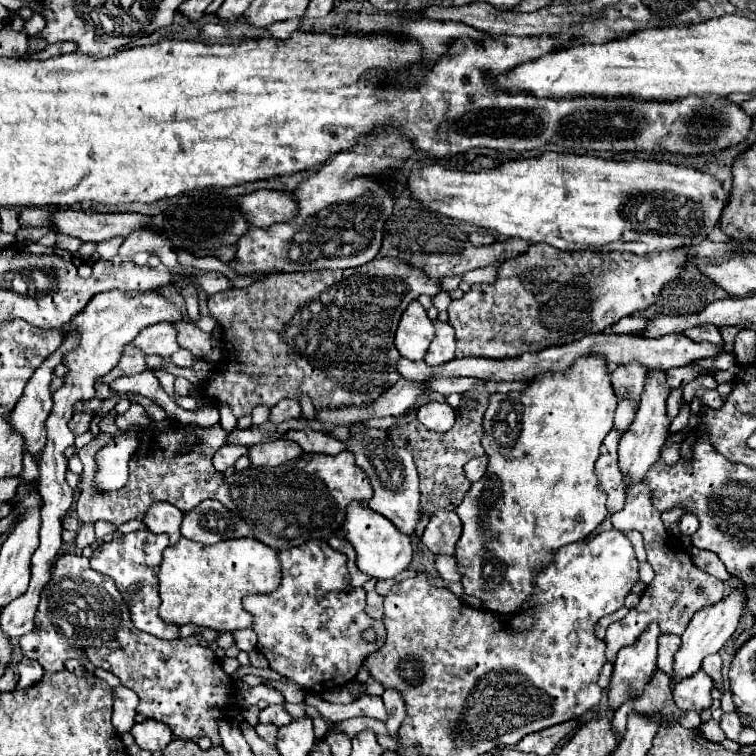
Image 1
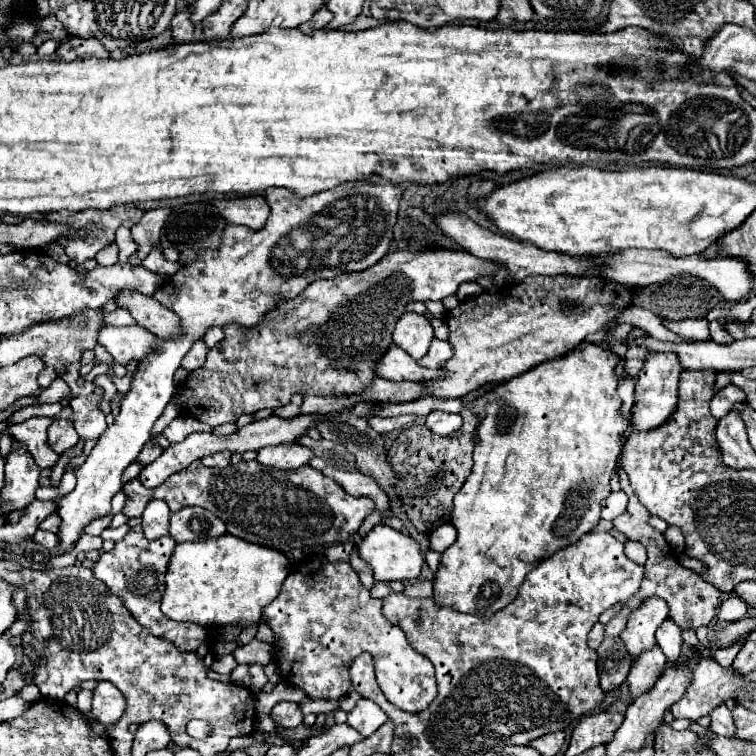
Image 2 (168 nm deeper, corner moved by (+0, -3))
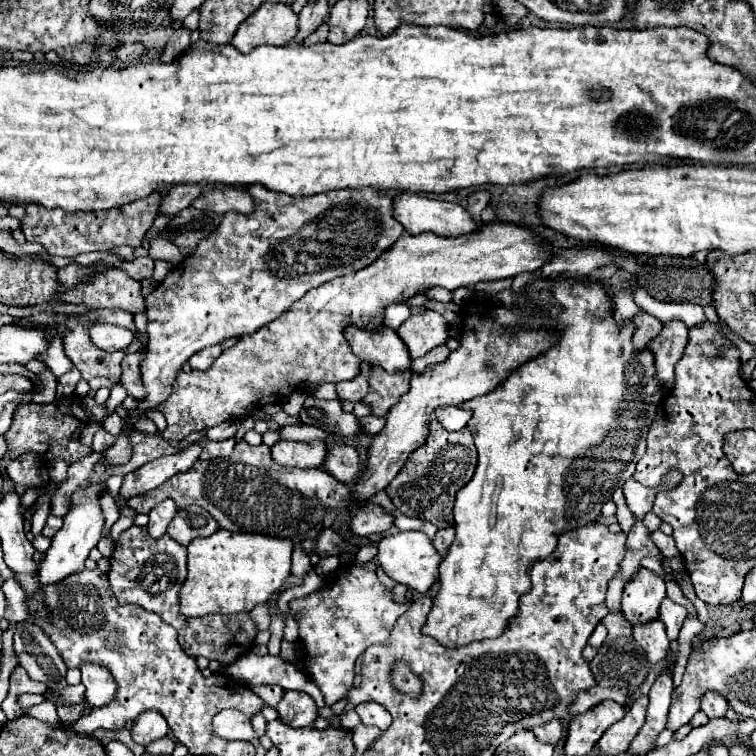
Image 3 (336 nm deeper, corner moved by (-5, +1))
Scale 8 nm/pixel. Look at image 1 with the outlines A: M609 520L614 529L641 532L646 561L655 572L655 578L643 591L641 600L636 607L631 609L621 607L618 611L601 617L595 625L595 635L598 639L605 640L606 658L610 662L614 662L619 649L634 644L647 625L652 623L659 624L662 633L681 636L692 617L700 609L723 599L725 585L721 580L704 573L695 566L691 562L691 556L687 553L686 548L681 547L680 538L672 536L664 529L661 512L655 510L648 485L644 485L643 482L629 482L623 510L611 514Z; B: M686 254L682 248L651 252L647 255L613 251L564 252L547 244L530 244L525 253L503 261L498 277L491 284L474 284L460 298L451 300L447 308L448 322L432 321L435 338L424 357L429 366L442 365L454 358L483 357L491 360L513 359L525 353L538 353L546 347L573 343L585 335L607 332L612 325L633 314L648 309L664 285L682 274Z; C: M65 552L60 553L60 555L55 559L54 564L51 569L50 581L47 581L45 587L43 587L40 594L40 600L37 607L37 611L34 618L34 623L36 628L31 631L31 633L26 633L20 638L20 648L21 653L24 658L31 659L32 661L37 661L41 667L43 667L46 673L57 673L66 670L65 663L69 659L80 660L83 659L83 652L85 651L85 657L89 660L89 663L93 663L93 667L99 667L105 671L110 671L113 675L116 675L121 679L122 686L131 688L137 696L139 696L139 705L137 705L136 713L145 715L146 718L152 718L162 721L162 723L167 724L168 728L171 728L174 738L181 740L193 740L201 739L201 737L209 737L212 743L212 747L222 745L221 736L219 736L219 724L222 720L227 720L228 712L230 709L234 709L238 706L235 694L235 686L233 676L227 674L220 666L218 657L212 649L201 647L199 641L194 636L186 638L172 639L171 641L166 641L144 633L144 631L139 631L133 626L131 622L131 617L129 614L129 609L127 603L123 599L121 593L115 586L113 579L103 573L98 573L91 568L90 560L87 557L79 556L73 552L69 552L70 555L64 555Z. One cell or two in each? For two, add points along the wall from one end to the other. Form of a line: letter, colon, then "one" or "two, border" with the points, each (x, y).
A: two, border (628, 609), (621, 618), (615, 620), (606, 629), (604, 639)
B: two, border (448, 322), (455, 338), (455, 357)
C: one

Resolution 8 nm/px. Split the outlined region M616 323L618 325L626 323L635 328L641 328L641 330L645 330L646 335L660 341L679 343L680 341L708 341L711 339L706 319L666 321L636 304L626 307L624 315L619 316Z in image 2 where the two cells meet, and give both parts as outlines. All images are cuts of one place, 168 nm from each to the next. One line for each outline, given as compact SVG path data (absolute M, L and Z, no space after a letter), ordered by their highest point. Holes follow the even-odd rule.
M636 304L626 307L624 315L619 316L616 323L618 325L626 323L633 325L635 328L641 328L641 330L645 330L646 335L652 336L656 340L676 343L684 341L684 338L681 338L679 334L675 334L675 332L671 332L669 328L665 327L662 319L655 313L645 310Z
M706 319L662 321L665 327L675 334L679 334L681 338L684 338L684 341L708 341L711 339L709 324Z

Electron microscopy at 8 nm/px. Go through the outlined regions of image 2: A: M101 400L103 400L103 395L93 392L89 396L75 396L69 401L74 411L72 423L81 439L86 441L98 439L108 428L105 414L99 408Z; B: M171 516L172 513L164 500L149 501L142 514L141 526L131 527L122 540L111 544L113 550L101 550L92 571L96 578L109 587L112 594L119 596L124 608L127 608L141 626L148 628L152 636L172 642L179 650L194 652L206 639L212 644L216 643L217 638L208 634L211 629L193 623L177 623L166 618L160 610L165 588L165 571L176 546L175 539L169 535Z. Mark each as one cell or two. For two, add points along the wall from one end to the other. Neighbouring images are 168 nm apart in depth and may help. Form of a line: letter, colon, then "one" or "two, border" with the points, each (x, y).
A: one
B: two, border (141, 525), (142, 532), (149, 539), (155, 539), (164, 534), (168, 535)

